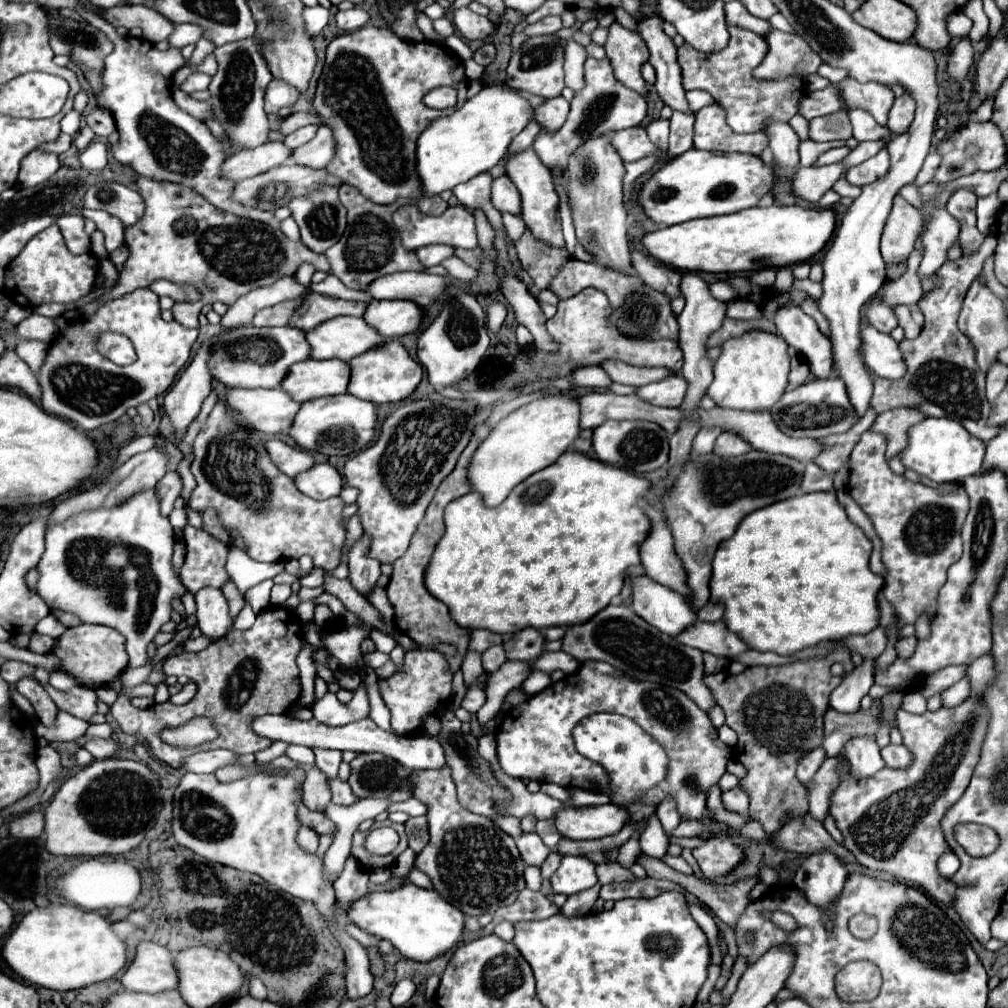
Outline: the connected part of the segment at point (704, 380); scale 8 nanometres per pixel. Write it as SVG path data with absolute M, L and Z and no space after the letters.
M683 273L681 277L681 291L687 299L687 305L685 309L681 311L681 315L677 317L679 319L679 327L681 327L681 333L679 333L679 347L685 355L685 365L681 369L681 375L689 381L689 393L685 395L685 405L681 405L679 409L683 413L697 413L699 411L699 405L697 401L701 401L701 393L707 391L707 387L711 385L713 381L713 363L707 359L707 347L705 347L705 341L707 337L717 331L725 319L725 303L723 301L717 301L711 291L709 291L709 283L703 281L697 273Z

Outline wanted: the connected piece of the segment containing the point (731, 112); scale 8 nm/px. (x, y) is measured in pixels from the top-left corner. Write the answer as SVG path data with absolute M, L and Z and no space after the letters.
M727 24L731 41L723 51L701 53L689 43L679 47L679 63L683 69L683 87L703 89L715 97L715 101L727 111L727 125L735 133L755 133L765 127L769 119L789 121L797 113L797 105L803 93L803 79L785 79L785 81L755 81L751 71L757 63L763 61L767 53L767 41L763 35L741 27Z

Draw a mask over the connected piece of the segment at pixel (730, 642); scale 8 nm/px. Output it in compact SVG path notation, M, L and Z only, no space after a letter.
M695 621L689 629L681 631L675 639L687 647L695 647L699 651L709 651L713 655L723 655L727 659L749 649L735 633L731 633L725 627L723 621L717 621L717 623Z

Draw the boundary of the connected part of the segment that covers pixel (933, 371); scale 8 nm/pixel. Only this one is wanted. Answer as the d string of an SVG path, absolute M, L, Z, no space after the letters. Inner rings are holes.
M989 235L985 237L983 245L975 255L959 257L939 267L937 275L941 279L941 285L921 299L921 313L925 315L925 327L921 335L917 339L903 339L899 343L899 349L907 365L905 377L901 377L901 381L885 381L881 377L875 379L871 407L877 413L899 407L915 407L931 417L947 417L959 421L973 437L981 439L983 443L997 435L997 429L991 429L987 425L991 405L985 397L985 373L981 373L975 361L973 343L957 327L965 293L971 281L983 271L985 259L995 253L995 247L997 237ZM891 385L897 385L897 389L891 389Z

